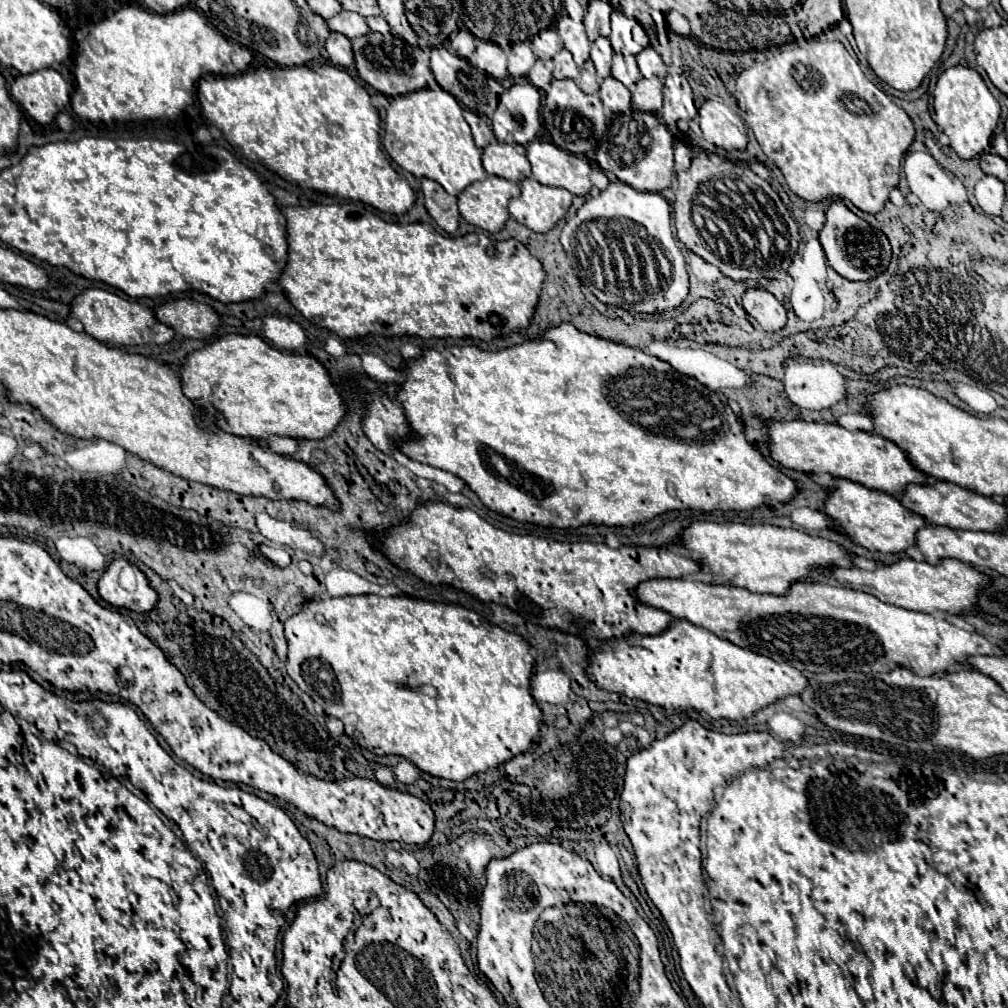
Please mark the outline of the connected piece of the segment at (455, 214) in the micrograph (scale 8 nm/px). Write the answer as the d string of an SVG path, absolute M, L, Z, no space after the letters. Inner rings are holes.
M424 178L422 180L422 192L426 200L426 210L434 218L434 222L448 234L454 234L458 230L460 212L458 202L454 196L450 196L438 182Z

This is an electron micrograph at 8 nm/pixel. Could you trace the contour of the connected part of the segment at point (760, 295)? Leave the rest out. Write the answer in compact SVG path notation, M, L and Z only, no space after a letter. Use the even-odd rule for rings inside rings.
M762 288L746 290L746 294L742 296L742 306L752 318L756 318L756 322L766 332L776 332L786 324L784 306L768 290Z

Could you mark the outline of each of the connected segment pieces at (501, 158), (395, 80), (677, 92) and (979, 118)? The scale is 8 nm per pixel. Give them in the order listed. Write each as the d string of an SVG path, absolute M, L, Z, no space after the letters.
M490 144L482 150L484 170L492 176L520 184L530 178L530 162L524 154L516 152L510 144Z
M368 32L368 34L360 36L360 38L352 38L352 50L354 50L354 62L356 62L358 76L364 82L368 82L372 88L376 88L378 92L382 92L386 96L410 94L410 92L422 90L426 86L428 60L426 60L424 52L418 46L412 46L412 44L404 42L404 46L400 46L400 64L398 66L384 52L384 48L382 48L382 34L378 34L378 32Z
M668 74L664 78L664 108L662 120L670 130L676 130L678 120L692 120L696 118L698 110L692 100L692 88L682 74Z
M968 66L948 68L936 82L936 88L932 92L932 104L934 122L950 138L950 146L962 160L976 158L990 148L990 136L996 130L1000 106L976 70Z

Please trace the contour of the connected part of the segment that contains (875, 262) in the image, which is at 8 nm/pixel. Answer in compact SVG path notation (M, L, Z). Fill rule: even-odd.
M834 200L826 210L826 224L820 230L820 244L826 252L828 264L846 280L872 280L880 276L892 258L892 248L886 234L878 228L872 228L866 220L858 218L842 200Z

